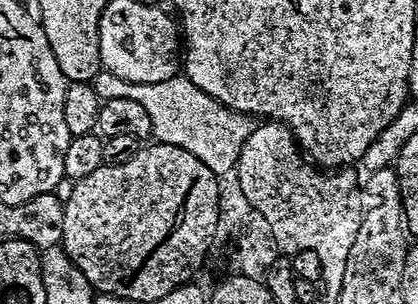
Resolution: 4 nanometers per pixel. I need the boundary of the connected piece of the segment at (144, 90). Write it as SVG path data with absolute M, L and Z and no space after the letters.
M102 71L93 78L91 84L102 101L135 99L135 103L140 103L146 109L147 116L151 119L153 137L160 144L191 151L195 159L207 163L207 167L211 167L211 171L218 175L232 174L236 170L243 143L255 126L254 118L234 113L232 109L207 95L207 91L195 87L195 83L191 83L184 75L176 75L159 83L135 83L125 82Z

